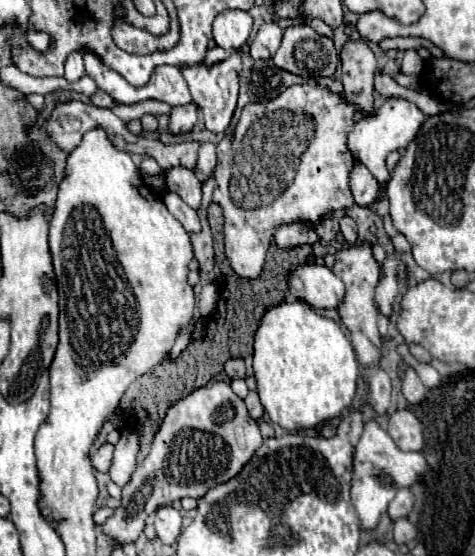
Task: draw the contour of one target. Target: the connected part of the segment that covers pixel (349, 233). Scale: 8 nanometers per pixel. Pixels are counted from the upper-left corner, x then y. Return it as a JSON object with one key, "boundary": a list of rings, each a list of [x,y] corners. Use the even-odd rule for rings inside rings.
{"boundary":[[[341,216],[341,220],[339,220],[339,226],[341,226],[341,234],[343,234],[343,238],[347,240],[347,242],[355,242],[357,240],[357,224],[355,224],[355,220],[351,218],[351,216]]]}

